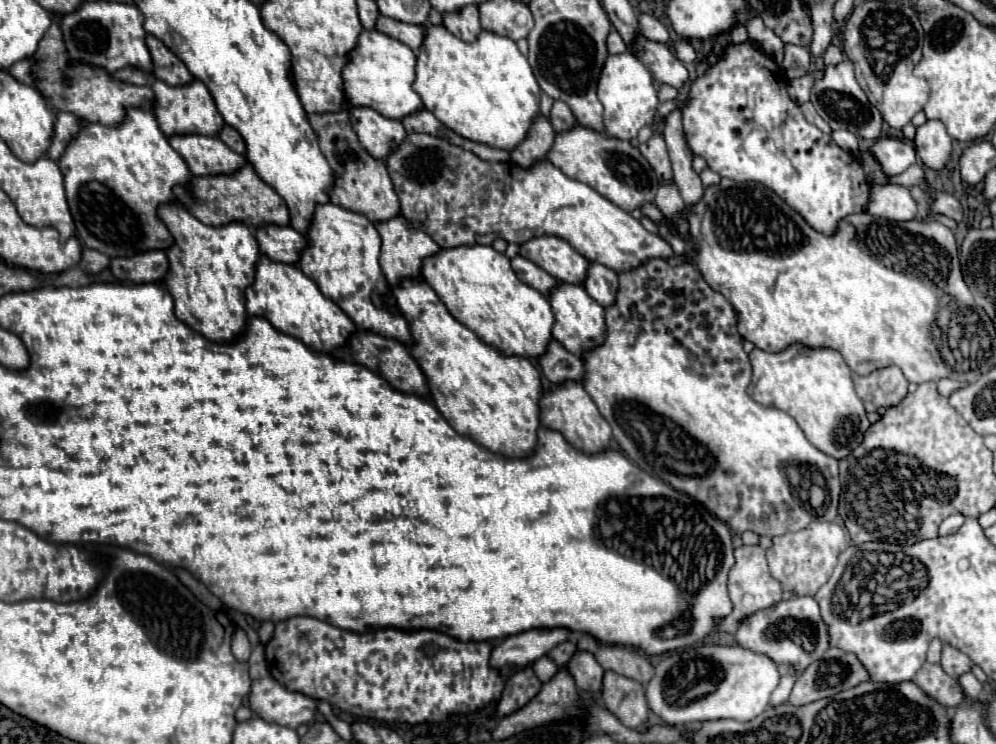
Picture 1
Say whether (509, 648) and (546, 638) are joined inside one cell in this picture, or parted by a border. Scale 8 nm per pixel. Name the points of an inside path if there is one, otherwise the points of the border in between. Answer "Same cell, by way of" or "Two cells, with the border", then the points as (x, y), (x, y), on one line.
Same cell, by way of (526, 640)

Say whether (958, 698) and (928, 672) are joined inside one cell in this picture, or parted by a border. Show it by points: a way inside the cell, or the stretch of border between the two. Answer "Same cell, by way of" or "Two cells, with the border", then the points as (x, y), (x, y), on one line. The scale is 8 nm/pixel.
Same cell, by way of (946, 684)

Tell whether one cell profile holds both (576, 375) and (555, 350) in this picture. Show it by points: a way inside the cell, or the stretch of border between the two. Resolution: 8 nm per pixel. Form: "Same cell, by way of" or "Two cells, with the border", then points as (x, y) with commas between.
Same cell, by way of (577, 369)

